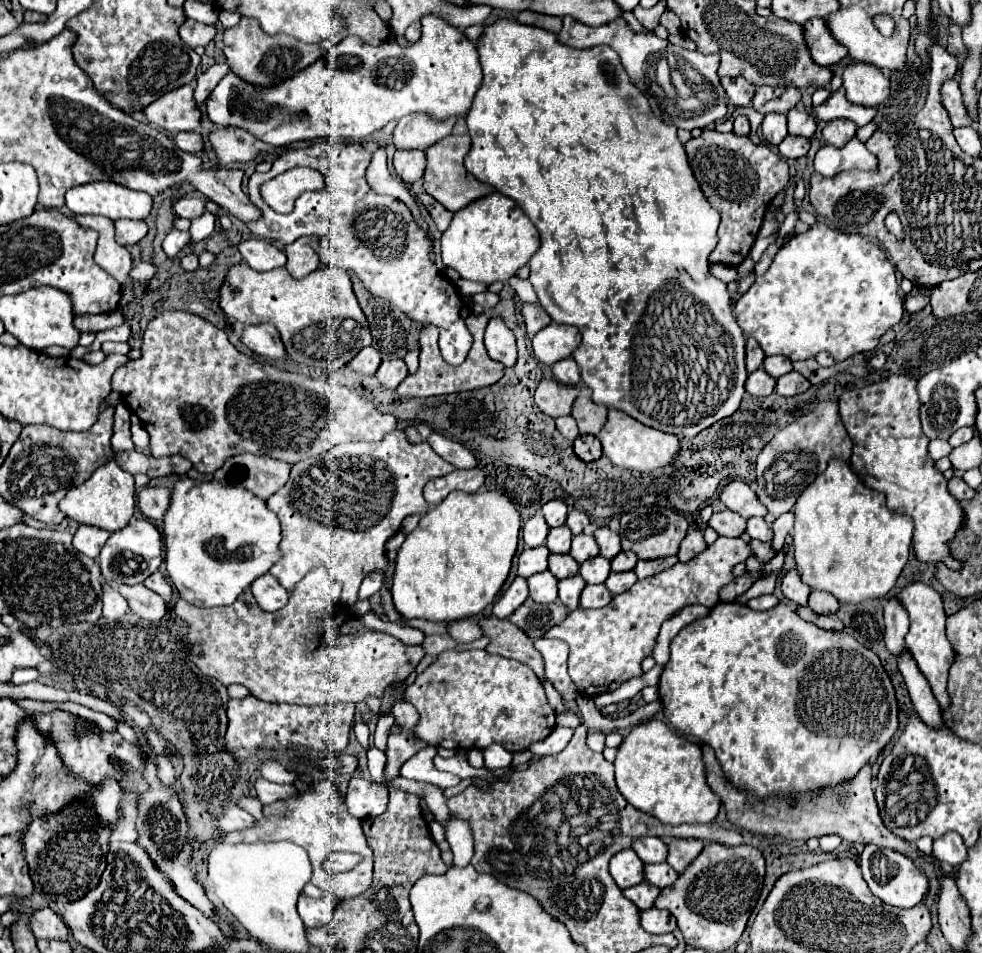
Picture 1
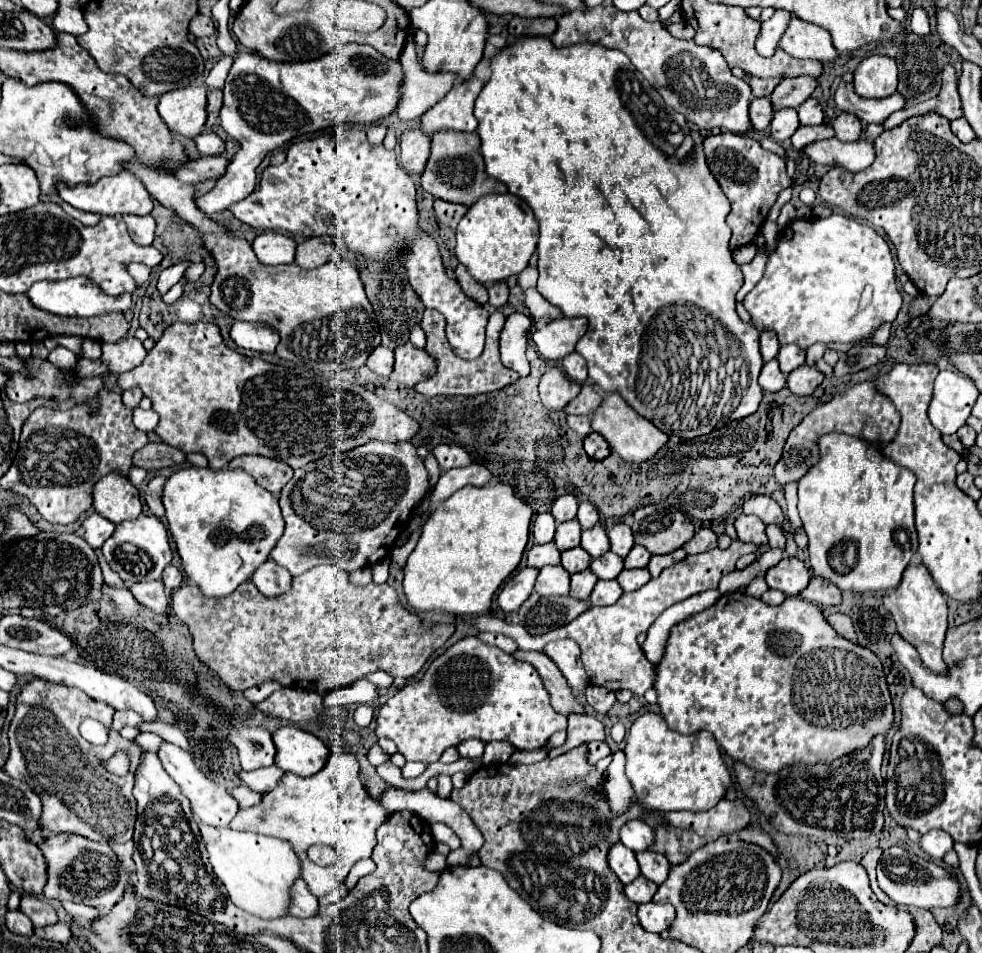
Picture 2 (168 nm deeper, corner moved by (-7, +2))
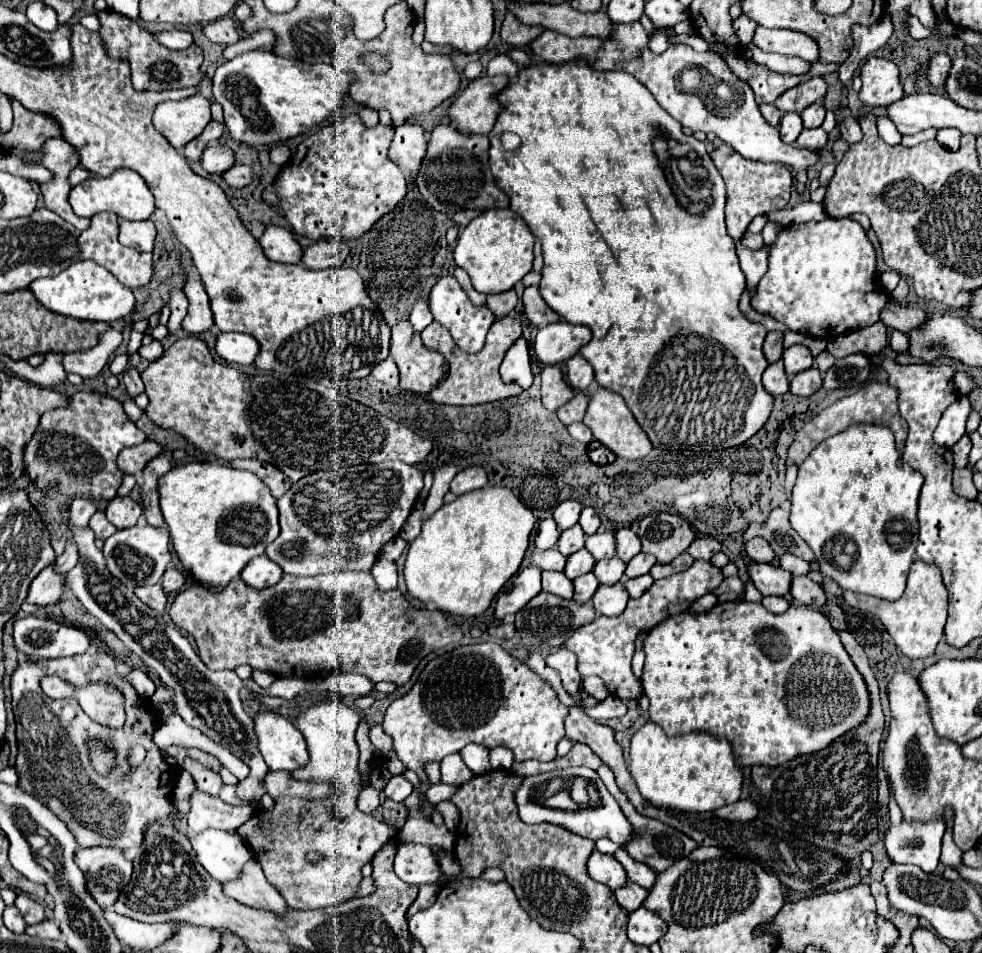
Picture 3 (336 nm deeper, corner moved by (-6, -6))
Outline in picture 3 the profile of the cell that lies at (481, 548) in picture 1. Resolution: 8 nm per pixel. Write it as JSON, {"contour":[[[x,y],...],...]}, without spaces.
{"contour":[[[482,468],[460,470],[450,484],[450,492],[460,498],[430,516],[422,534],[410,542],[404,568],[408,594],[422,604],[434,602],[440,612],[468,618],[484,614],[498,590],[516,574],[528,548],[534,514],[510,488],[484,488],[486,484]]]}

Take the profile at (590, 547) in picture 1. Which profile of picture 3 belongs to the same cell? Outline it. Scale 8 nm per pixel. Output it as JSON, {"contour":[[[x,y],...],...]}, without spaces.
{"contour":[[[596,532],[586,538],[586,550],[594,556],[594,560],[616,556],[614,534],[612,532]]]}

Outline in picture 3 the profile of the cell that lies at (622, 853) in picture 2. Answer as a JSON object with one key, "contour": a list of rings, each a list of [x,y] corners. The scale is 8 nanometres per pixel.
{"contour":[[[598,850],[592,852],[590,860],[588,860],[588,874],[596,880],[606,884],[610,890],[622,888],[622,884],[626,884],[626,870],[618,864],[618,860],[614,860],[614,856],[610,854],[602,854]]]}

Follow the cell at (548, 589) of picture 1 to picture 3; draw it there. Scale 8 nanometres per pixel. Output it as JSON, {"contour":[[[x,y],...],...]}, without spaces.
{"contour":[[[542,572],[542,590],[556,594],[556,596],[562,596],[564,600],[572,600],[574,586],[564,576],[564,572]]]}

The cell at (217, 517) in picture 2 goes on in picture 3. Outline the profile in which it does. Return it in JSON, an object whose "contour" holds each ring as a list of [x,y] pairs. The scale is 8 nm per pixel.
{"contour":[[[192,462],[164,474],[158,492],[172,546],[184,570],[202,586],[212,592],[222,592],[238,576],[256,590],[278,584],[284,574],[282,568],[268,556],[262,556],[266,546],[280,534],[276,498],[256,474],[218,462]]]}

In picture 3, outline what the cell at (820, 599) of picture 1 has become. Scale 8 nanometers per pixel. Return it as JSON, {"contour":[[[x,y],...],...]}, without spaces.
{"contour":[[[794,576],[790,596],[796,604],[802,604],[802,606],[820,608],[826,604],[826,594],[824,594],[822,584],[816,584],[816,582],[808,580],[806,576]]]}

